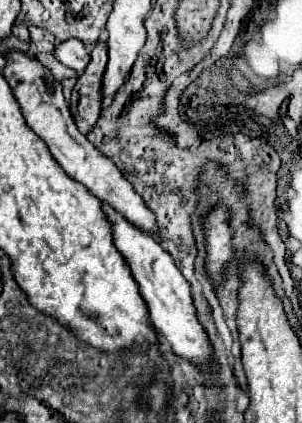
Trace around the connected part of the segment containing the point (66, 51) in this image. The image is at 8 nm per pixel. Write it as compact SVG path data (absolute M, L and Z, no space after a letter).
M74 38L56 44L56 46L54 46L54 58L56 58L60 64L64 64L64 66L68 66L68 68L74 68L74 70L78 70L78 72L82 72L82 70L86 68L88 60L90 60L84 44L82 44L80 40L74 40Z

